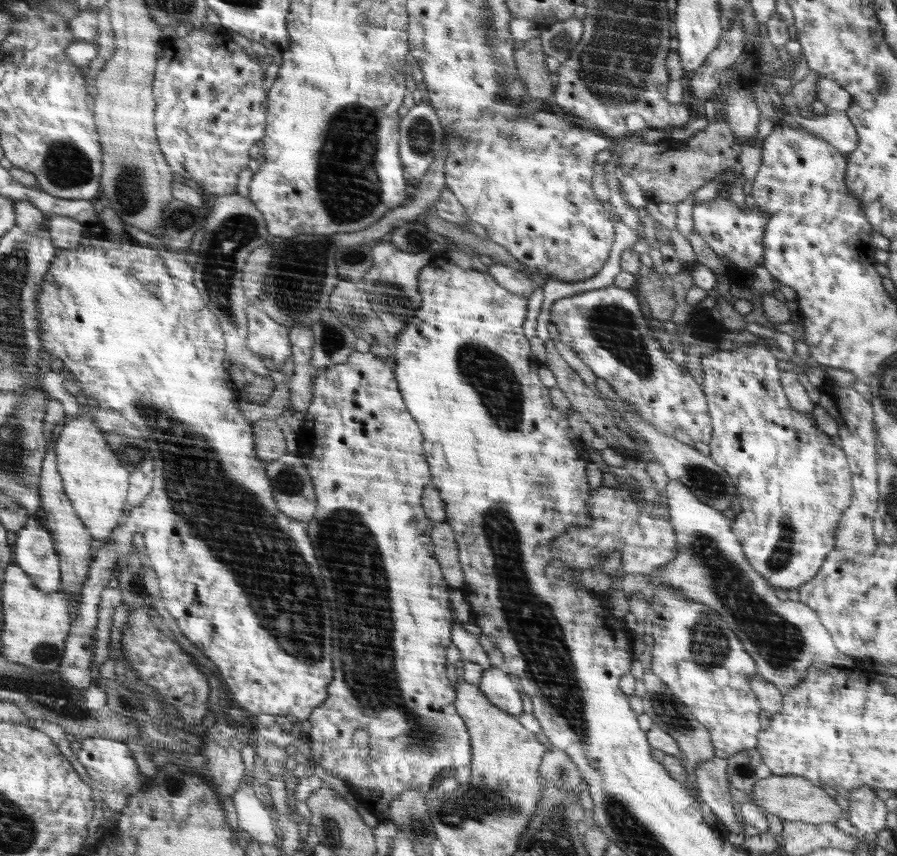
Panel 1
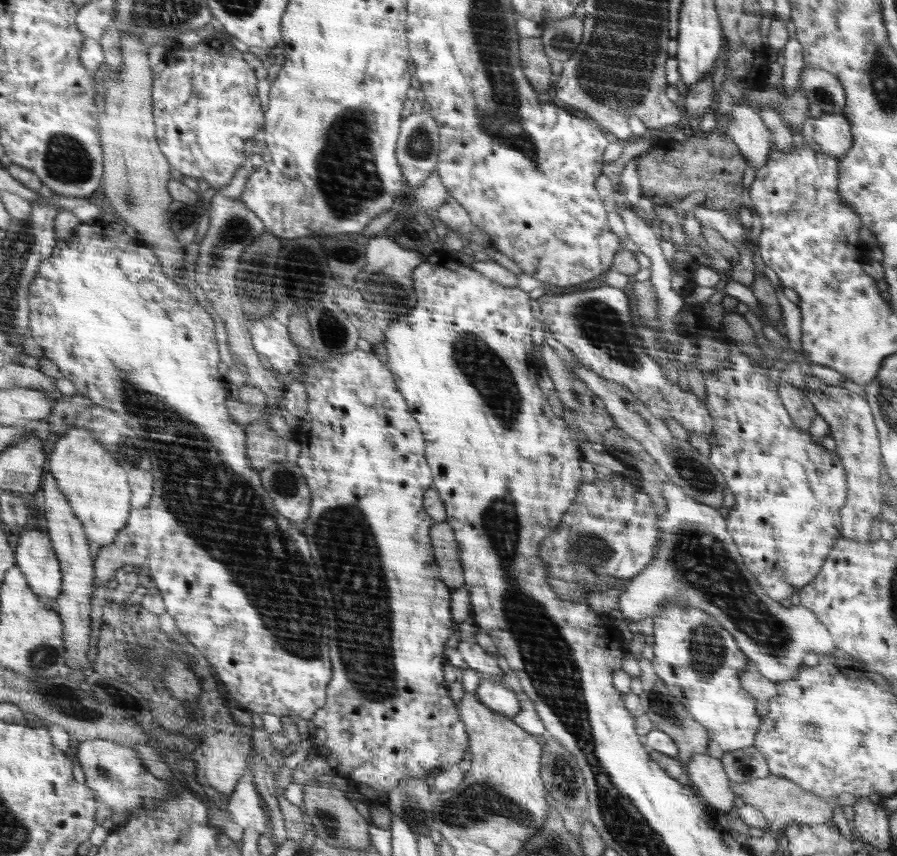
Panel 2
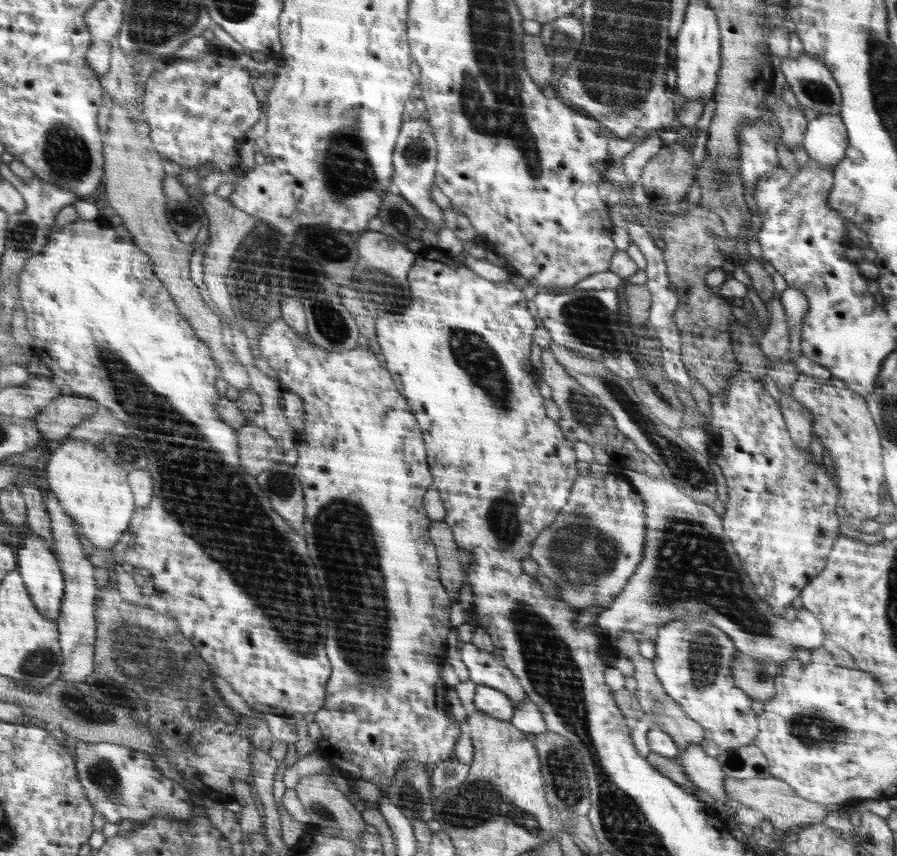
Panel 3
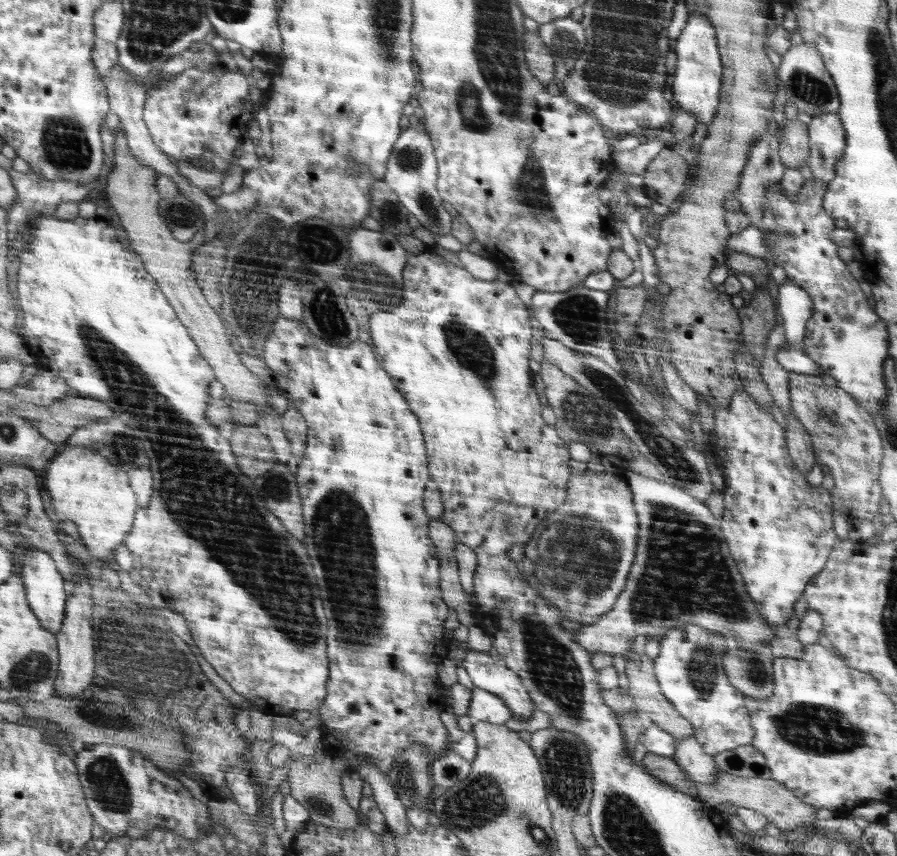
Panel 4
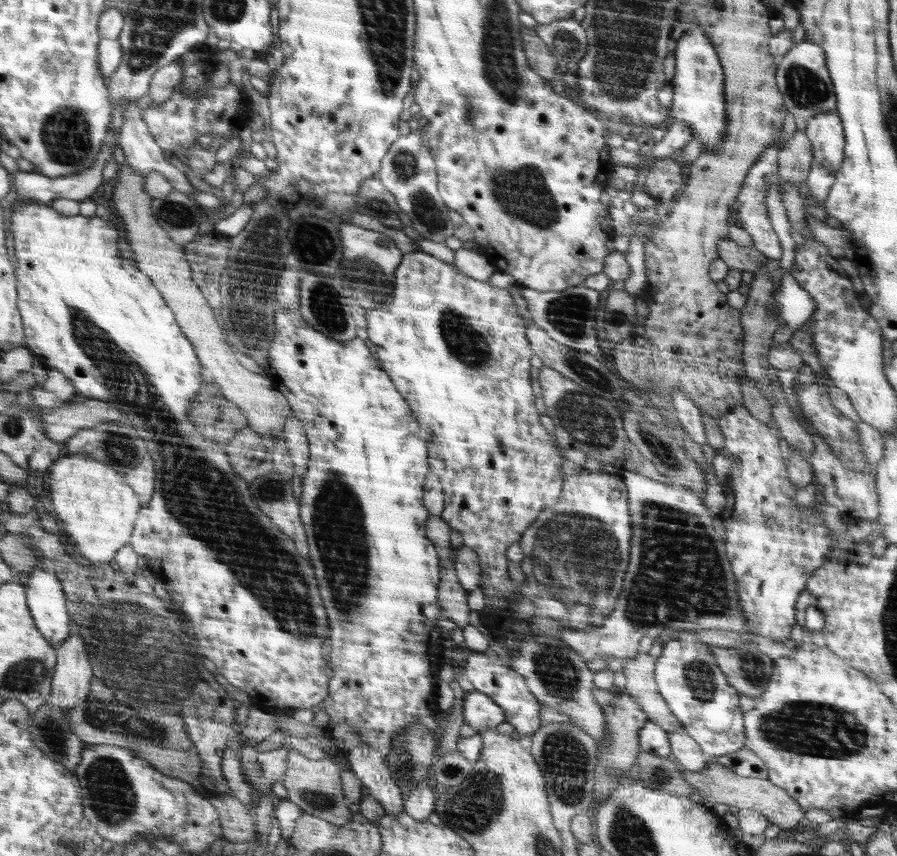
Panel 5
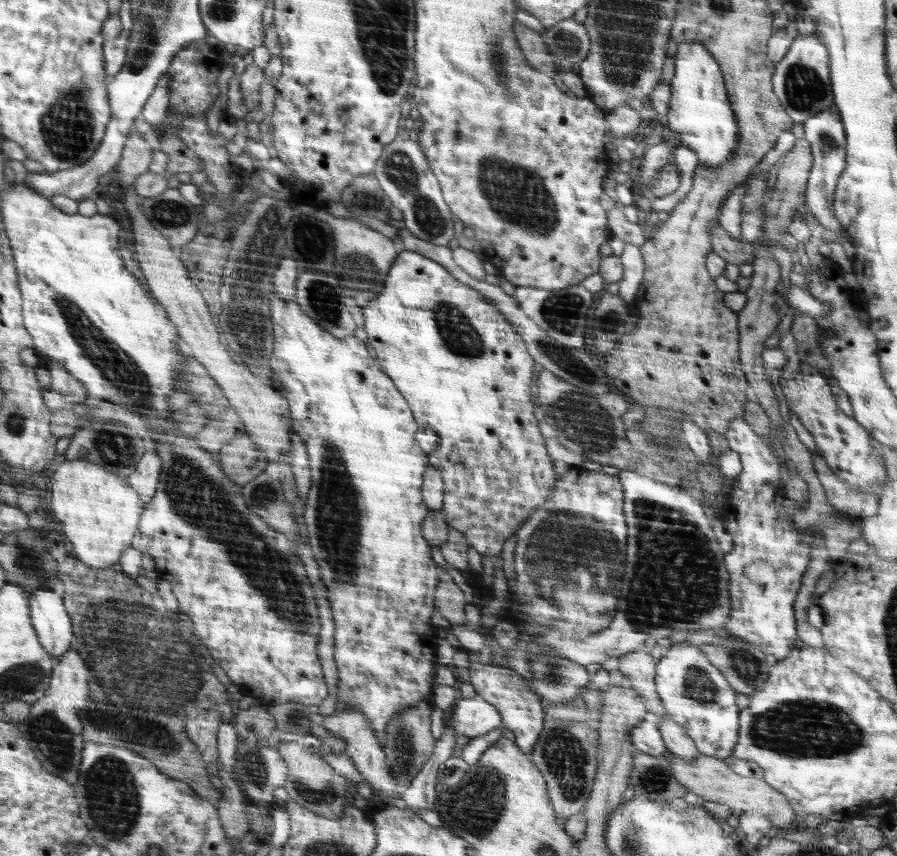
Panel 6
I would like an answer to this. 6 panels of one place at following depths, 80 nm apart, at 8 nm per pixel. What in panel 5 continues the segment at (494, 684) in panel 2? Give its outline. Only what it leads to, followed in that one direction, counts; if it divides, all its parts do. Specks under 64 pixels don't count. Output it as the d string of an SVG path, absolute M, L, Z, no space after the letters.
M477 690L467 693L463 698L461 714L463 723L470 726L476 733L494 729L507 721L503 707L487 694Z

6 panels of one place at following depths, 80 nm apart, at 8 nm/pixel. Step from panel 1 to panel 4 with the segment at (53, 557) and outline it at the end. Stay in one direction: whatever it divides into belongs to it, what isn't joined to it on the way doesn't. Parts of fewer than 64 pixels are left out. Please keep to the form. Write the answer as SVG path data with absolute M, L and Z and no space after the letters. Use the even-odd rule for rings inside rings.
M39 548L22 550L24 554L20 556L24 562L18 567L18 573L26 584L27 600L30 608L41 620L44 628L54 632L57 636L63 629L63 621L66 617L66 592L64 592L64 577L55 565L54 559L44 550ZM22 568L22 570L20 570Z

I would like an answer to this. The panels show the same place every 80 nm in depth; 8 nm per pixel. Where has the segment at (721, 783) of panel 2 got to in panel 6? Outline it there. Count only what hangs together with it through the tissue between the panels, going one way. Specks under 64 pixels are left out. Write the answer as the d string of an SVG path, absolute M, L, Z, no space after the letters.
M667 715L657 716L657 718L658 731L660 731L668 753L688 762L692 762L698 755L702 755L680 724L671 720Z

